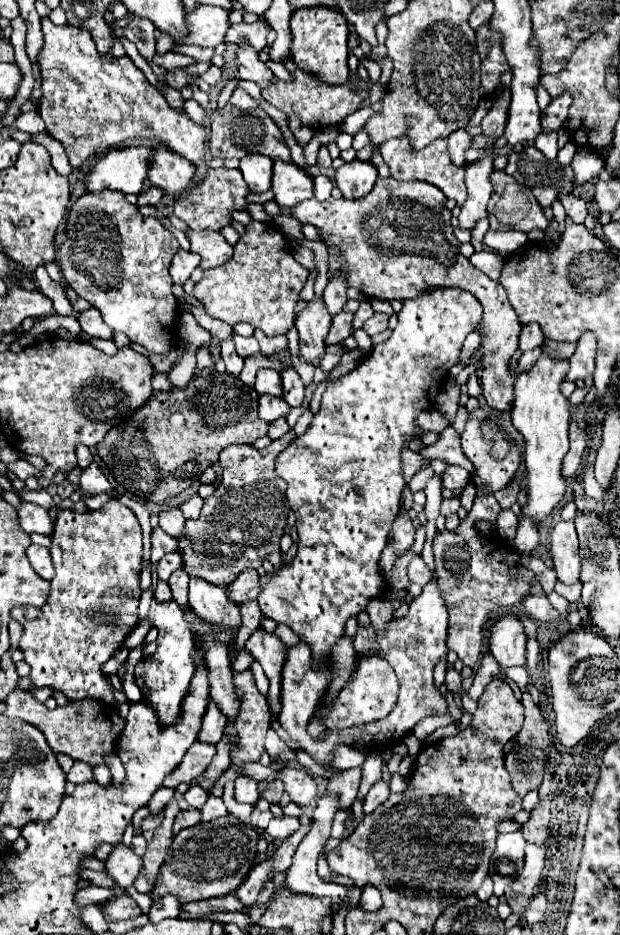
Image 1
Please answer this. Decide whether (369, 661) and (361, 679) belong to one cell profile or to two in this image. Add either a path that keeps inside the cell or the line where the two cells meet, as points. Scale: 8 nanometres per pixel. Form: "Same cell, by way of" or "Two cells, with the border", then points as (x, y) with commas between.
Same cell, by way of (364, 670)

